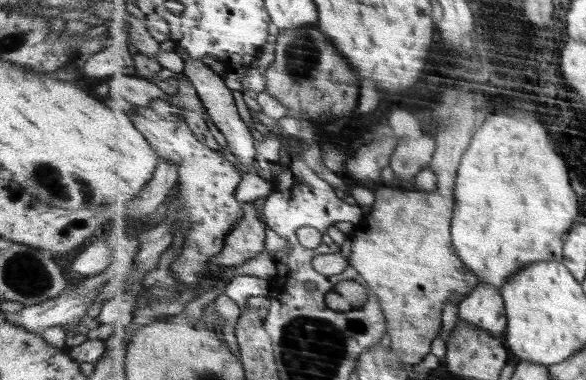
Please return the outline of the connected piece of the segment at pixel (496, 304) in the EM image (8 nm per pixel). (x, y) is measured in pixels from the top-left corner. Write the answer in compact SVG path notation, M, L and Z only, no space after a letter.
M482 282L463 300L459 309L460 320L466 320L486 330L494 337L504 338L510 326L506 298L501 288Z

